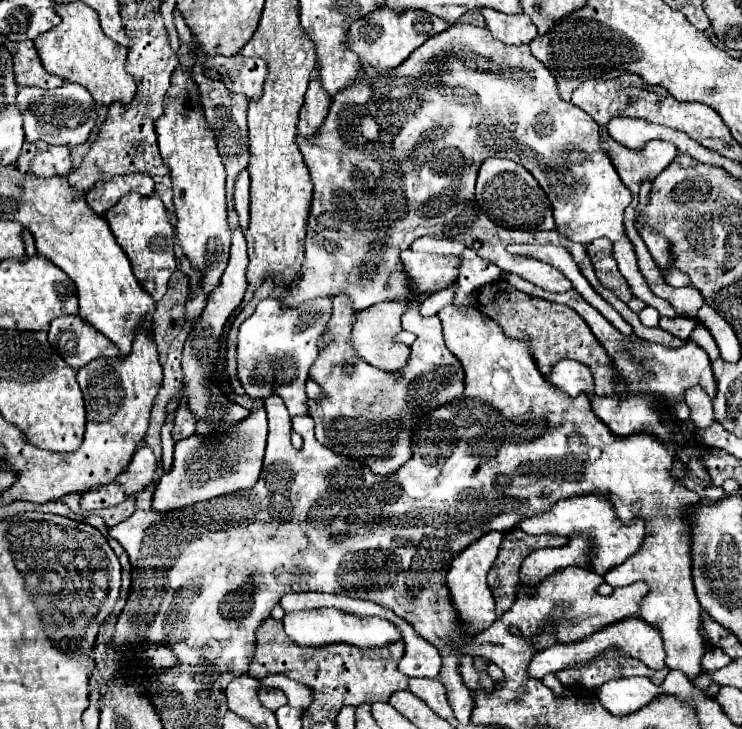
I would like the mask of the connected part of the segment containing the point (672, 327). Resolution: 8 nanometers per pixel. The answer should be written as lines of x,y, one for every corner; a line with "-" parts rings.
676,316
676,318
660,318
660,328
682,338
688,340
690,332
694,330
694,326
698,324
698,320
694,318
684,318
684,316

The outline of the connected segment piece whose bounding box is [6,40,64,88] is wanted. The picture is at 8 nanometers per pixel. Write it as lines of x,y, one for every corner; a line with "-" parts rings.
6,40
6,46
14,58
14,76
20,86
38,86
38,88
58,88
64,84
58,76
52,76
40,64
40,56
32,40
28,42
12,42

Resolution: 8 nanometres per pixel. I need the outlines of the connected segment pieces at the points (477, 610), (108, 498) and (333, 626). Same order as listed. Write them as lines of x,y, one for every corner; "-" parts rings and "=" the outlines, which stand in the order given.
490,532
490,534
482,536
482,540
474,542
472,546
468,546
460,552
460,556
452,562
450,572
446,576
452,601
455,604
456,612
458,612
458,620
467,630
472,630
472,634
488,628
496,620
494,596
492,596
492,590
488,588
486,576
500,552
502,540
504,540
504,536
500,532
=
142,444
134,452
130,466
120,476
116,476
114,482
106,484
106,486
98,486
98,488
82,494
82,500
80,500
82,510
90,512
90,510
108,508
108,506
116,506
120,502
124,502
128,496
138,494
148,484
152,484
156,470
158,470
158,460
156,460
152,448
=
334,608
292,612
292,614
286,614
282,622
288,638
306,648
320,648
336,642
352,644
358,648
382,648
384,644
392,644
400,640
400,630
394,624
388,624
388,620
384,618
358,618
348,612
338,612

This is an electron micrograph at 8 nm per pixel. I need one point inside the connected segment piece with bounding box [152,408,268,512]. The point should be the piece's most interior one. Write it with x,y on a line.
202,470

